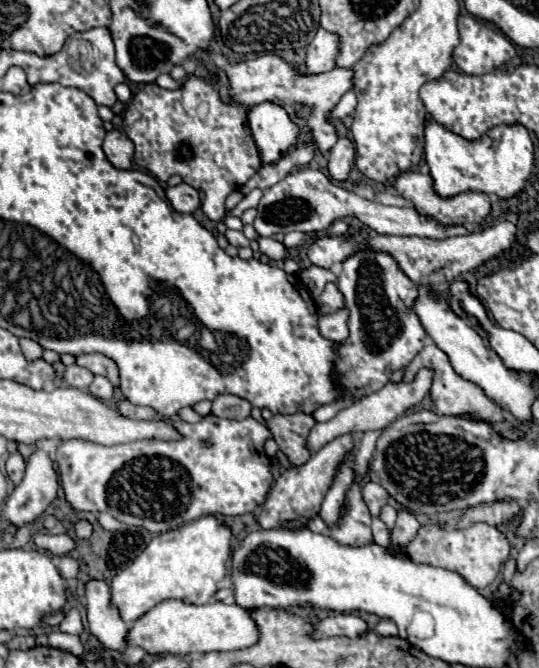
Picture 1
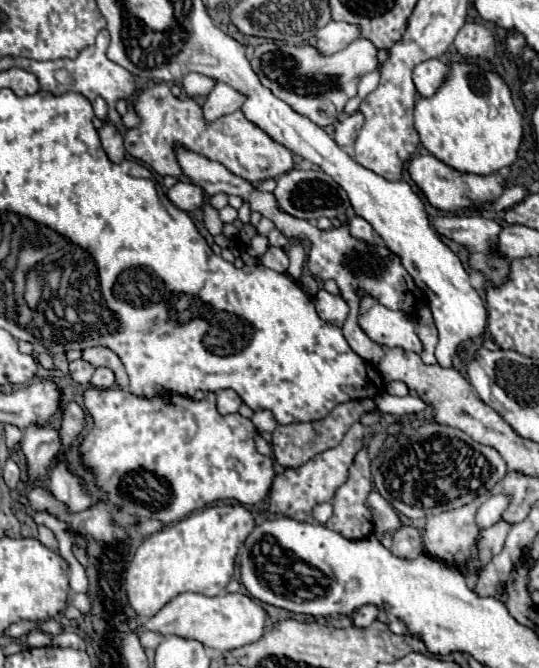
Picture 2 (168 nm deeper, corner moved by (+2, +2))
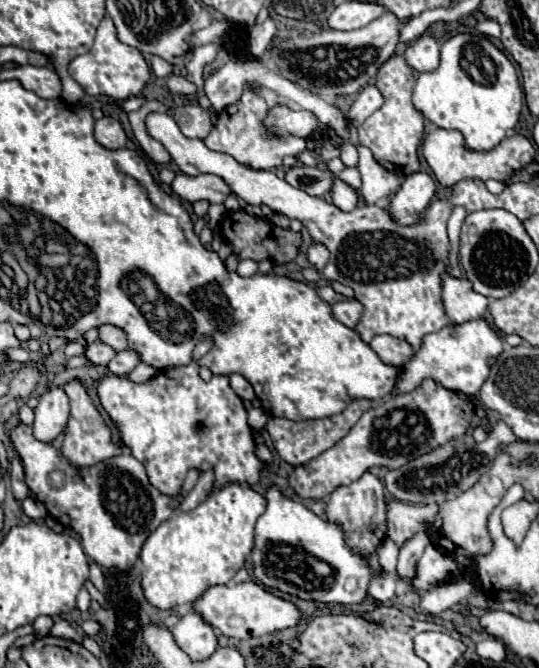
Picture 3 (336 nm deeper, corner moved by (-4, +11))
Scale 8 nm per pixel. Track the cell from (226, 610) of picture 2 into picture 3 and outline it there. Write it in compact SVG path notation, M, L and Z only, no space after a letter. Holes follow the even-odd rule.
M248 580L242 584L230 584L230 586L212 586L204 592L204 596L194 604L194 610L216 630L220 630L228 638L254 638L272 634L276 630L292 628L302 620L302 612L292 602L274 596L264 586Z

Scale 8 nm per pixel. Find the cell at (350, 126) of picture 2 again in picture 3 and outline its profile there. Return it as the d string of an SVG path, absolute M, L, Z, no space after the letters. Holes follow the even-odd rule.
M368 84L358 92L358 98L354 100L354 104L348 110L348 118L354 126L360 126L382 104L384 104L384 98L382 98L380 90L374 84Z

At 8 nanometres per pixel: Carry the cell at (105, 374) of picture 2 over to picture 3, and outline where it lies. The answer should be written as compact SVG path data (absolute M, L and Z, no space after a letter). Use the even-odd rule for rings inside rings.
M126 348L124 352L118 352L110 362L108 362L108 370L116 376L128 376L140 362L138 352Z

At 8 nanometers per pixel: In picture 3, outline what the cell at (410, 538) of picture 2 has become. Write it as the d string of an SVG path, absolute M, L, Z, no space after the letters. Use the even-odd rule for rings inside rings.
M418 532L412 540L408 540L404 544L404 548L400 550L398 556L398 576L404 580L412 580L412 576L416 576L416 562L420 560L426 544L428 544L428 536L426 532Z

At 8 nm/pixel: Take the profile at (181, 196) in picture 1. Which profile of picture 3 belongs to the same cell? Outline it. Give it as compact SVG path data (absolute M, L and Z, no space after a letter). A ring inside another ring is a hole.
M180 174L174 178L170 188L178 198L188 202L208 200L210 204L220 204L230 194L228 184L214 174L198 174L198 176Z

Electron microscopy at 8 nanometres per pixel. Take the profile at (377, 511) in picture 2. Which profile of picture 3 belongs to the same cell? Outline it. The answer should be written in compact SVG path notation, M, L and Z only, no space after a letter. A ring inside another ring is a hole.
M398 500L388 502L388 538L402 548L404 540L410 540L420 528L426 528L438 512L438 504L402 504Z

